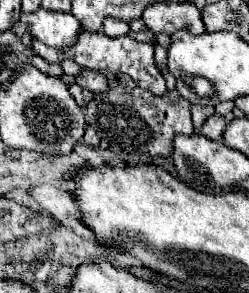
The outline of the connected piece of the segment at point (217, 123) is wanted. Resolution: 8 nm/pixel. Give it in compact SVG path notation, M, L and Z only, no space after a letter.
M214 114L214 116L210 116L210 118L206 120L206 124L202 124L200 134L206 136L206 138L210 138L210 140L222 140L224 130L226 130L224 118L222 118L220 114Z

